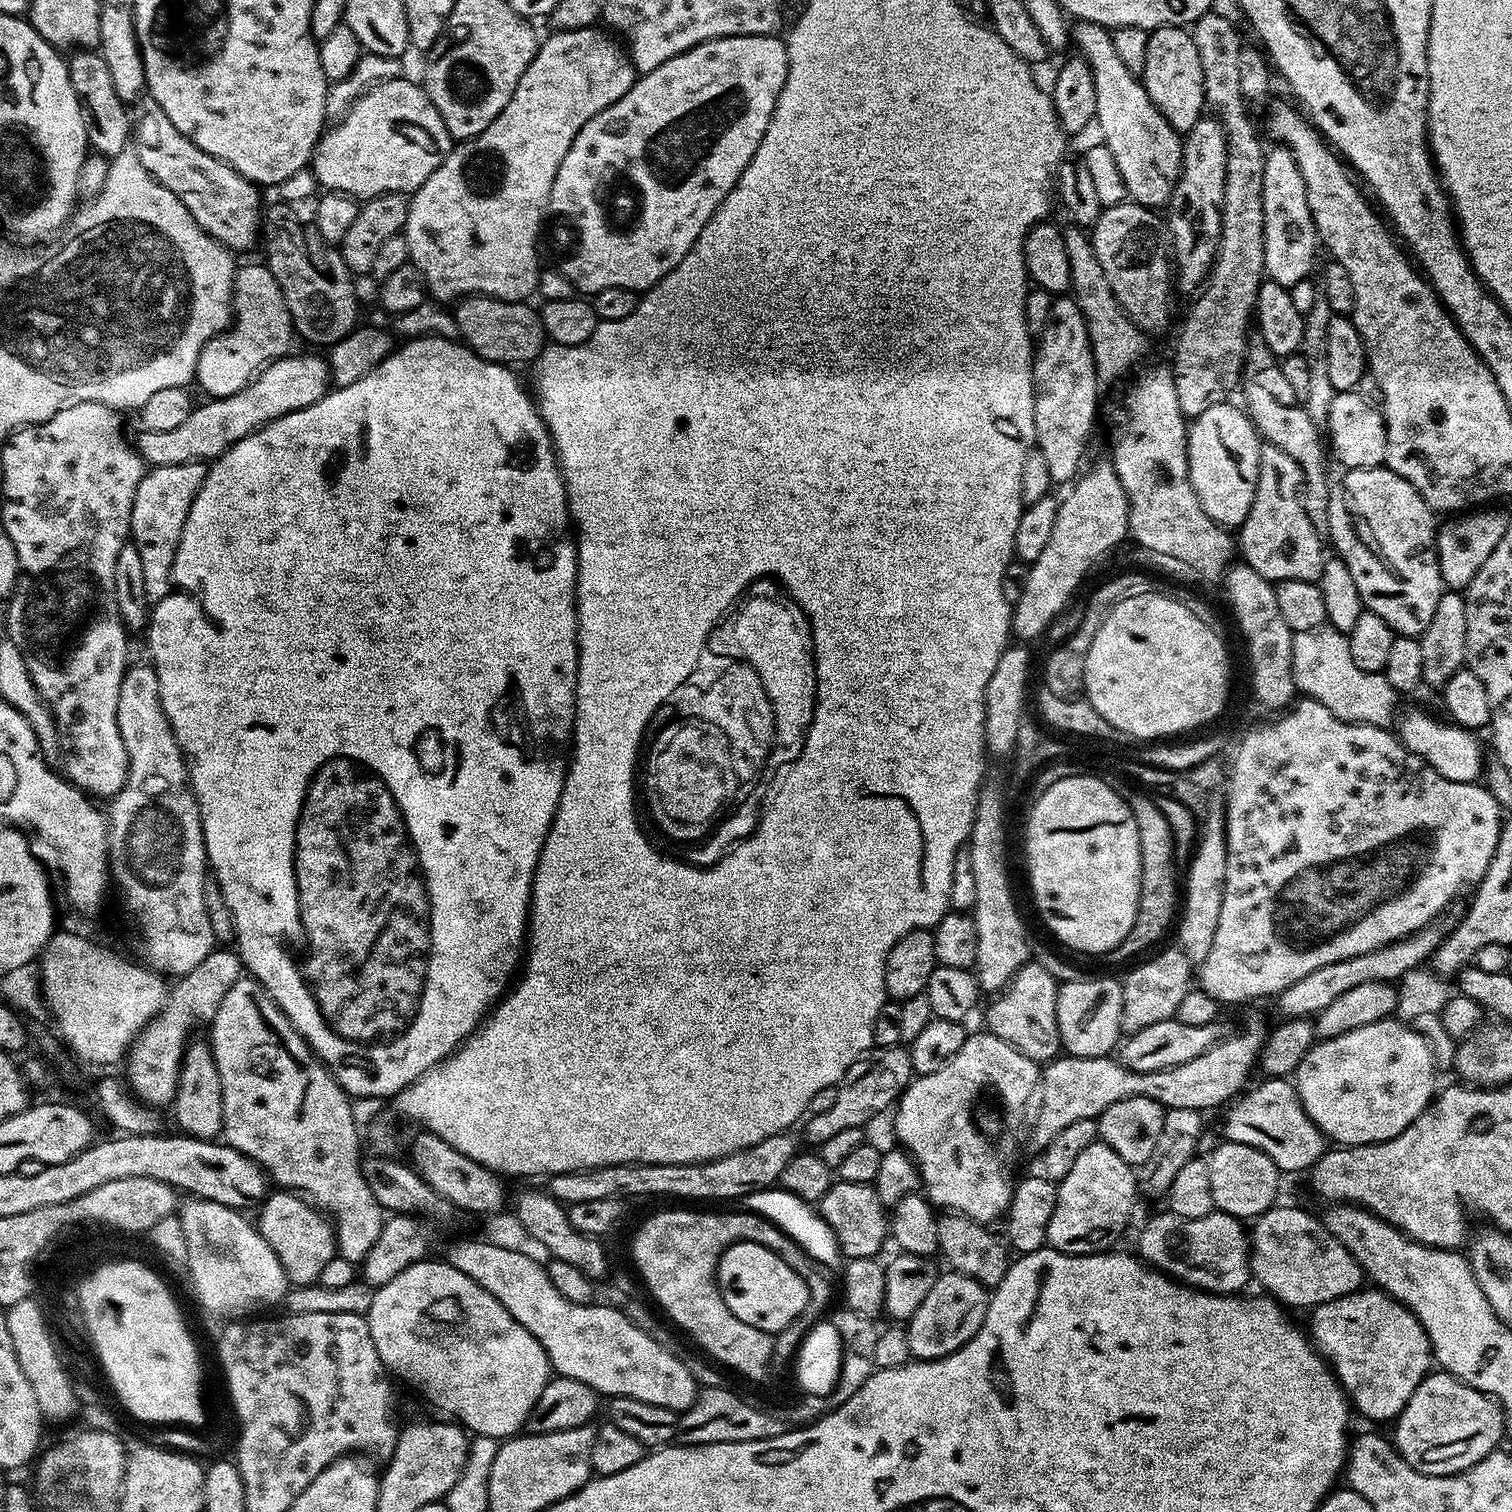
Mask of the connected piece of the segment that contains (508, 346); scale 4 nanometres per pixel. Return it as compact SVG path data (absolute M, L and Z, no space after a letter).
M493 296L463 297L455 301L454 304L454 315L456 318L456 325L458 326L458 330L460 331L459 339L463 341L463 343L467 344L473 352L479 354L482 359L489 360L490 362L494 362L495 364L502 364L505 366L517 366L516 364L531 365L533 361L535 361L536 357L540 355L541 350L543 350L546 347L546 337L544 335L544 327L542 326L542 322L540 321L539 311L537 311L535 307L532 309L530 305L531 303L521 302L519 300L499 300L498 298L494 298Z

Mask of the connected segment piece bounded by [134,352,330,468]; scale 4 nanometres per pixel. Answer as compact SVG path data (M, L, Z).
M308 352L305 356L294 356L294 354L287 354L281 357L279 360L274 360L272 363L266 365L257 374L256 377L242 390L238 390L237 393L230 394L229 397L218 397L216 399L205 399L205 404L197 403L193 407L190 418L186 418L186 422L182 422L174 430L150 430L149 432L140 430L137 431L137 436L134 436L134 447L139 452L141 458L144 460L145 465L157 468L158 466L178 466L179 464L185 464L186 462L194 462L199 460L201 462L211 462L217 460L217 458L223 454L230 446L234 446L242 438L246 438L250 434L257 432L262 426L266 426L270 422L274 422L278 418L282 418L286 414L290 414L294 410L306 410L306 406L314 406L314 402L318 402L325 394L330 390L330 377L328 374L328 361L323 355L315 356L314 353Z

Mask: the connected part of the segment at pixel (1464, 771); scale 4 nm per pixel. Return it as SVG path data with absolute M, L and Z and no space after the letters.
M1408 712L1399 717L1398 735L1401 742L1406 745L1415 756L1420 756L1442 778L1450 778L1450 782L1466 782L1475 784L1481 779L1486 768L1486 755L1480 749L1480 740L1475 731L1461 728L1460 725L1451 722L1443 724L1424 712Z

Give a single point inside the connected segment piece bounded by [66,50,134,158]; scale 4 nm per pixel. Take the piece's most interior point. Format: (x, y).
(108, 125)

